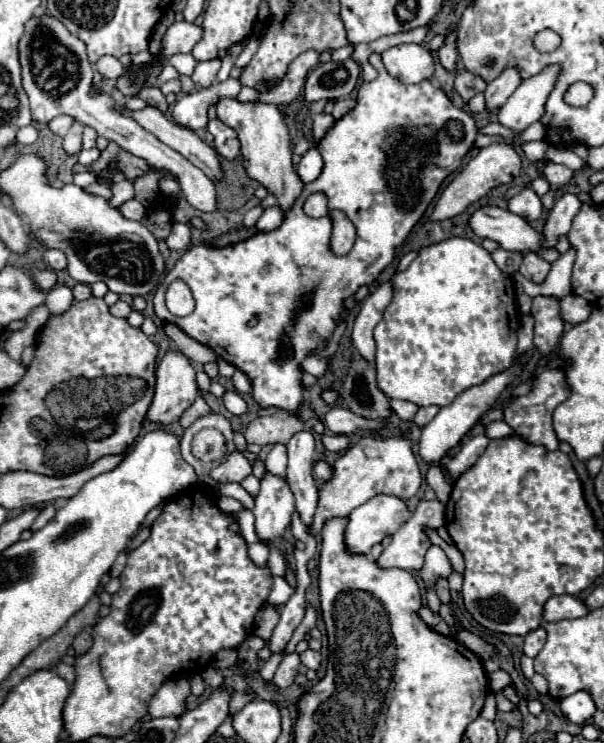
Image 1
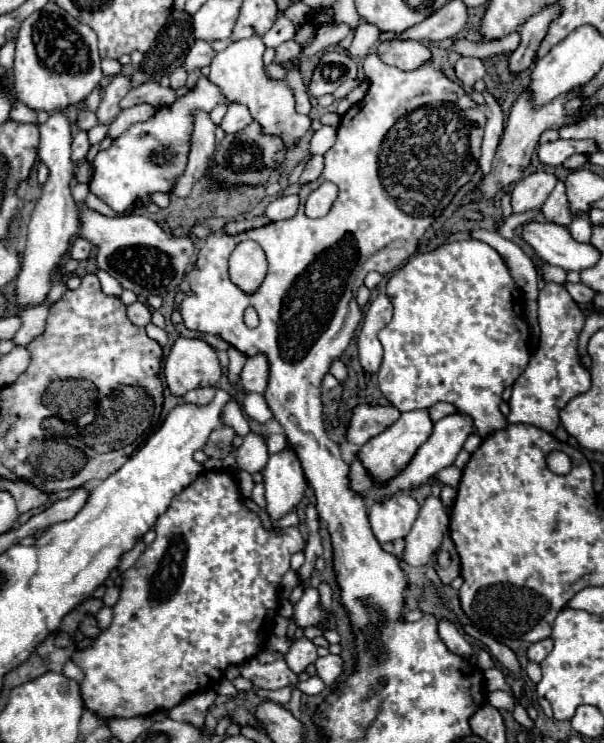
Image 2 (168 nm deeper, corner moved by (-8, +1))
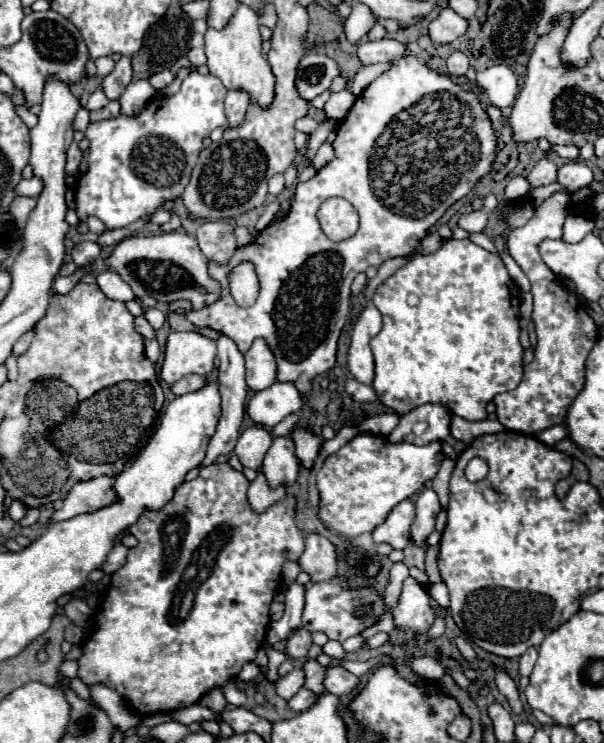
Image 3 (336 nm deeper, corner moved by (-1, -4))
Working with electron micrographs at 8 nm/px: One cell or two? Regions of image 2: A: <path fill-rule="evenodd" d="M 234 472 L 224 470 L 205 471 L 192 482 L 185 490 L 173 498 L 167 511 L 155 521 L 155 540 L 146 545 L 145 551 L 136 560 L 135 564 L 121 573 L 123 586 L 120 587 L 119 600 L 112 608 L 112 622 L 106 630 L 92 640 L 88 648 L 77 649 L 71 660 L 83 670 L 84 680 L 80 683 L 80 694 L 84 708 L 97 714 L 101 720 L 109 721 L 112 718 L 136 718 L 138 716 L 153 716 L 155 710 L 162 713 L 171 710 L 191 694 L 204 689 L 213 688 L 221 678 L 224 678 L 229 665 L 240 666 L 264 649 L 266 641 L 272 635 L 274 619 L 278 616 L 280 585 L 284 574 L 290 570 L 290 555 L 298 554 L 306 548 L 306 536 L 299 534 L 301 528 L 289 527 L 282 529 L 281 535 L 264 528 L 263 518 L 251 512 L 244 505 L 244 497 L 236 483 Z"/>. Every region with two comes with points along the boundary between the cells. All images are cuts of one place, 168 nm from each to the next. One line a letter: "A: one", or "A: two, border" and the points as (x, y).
A: one

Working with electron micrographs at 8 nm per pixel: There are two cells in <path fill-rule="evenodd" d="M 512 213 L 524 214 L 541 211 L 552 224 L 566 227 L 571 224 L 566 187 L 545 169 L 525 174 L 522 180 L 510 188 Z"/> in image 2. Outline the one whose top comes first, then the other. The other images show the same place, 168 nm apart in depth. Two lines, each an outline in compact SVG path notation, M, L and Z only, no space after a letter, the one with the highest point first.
M545 169L525 174L522 180L510 188L512 213L524 214L528 211L540 211L557 185L558 179Z
M557 181L557 185L547 197L547 201L545 201L540 211L545 215L545 219L552 224L563 227L571 224L572 214L570 214L568 206L564 181Z

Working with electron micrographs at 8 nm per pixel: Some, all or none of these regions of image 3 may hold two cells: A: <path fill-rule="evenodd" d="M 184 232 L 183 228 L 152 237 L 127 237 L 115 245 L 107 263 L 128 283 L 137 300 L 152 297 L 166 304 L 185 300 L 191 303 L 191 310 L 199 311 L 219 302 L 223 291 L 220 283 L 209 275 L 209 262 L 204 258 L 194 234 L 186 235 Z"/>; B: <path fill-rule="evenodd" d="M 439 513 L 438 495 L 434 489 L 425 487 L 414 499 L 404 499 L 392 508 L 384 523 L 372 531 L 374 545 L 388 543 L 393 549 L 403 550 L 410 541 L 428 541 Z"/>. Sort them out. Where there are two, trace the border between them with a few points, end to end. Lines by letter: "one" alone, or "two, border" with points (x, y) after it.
A: one
B: two, border (414, 499), (415, 516), (410, 527), (411, 540)

